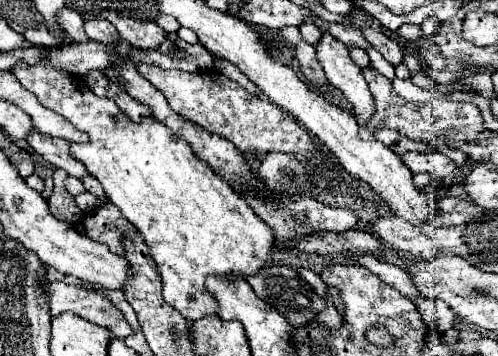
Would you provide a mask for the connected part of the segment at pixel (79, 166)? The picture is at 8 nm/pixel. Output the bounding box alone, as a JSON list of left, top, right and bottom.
[28,129,88,177]

